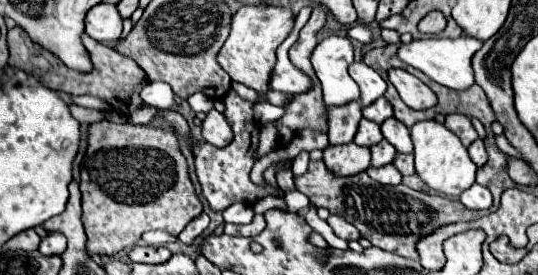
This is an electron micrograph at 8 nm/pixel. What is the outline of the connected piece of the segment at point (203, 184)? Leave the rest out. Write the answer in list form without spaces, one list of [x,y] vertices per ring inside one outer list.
[[[232,89],[228,93],[228,97],[224,99],[226,101],[226,111],[224,111],[224,117],[226,121],[230,123],[232,131],[234,131],[234,139],[230,145],[226,145],[224,149],[216,149],[212,145],[207,143],[197,143],[194,140],[192,133],[190,133],[190,127],[186,122],[186,119],[176,113],[176,111],[158,111],[157,115],[160,115],[166,123],[172,125],[172,129],[186,141],[190,141],[190,149],[192,149],[192,155],[194,155],[194,167],[196,167],[196,177],[198,177],[198,183],[200,183],[200,189],[202,189],[202,195],[204,199],[210,203],[210,207],[214,211],[224,211],[228,205],[232,203],[238,203],[238,201],[246,201],[246,203],[256,203],[256,199],[262,199],[266,195],[274,195],[274,189],[272,187],[256,187],[252,181],[250,181],[250,169],[254,165],[254,149],[258,147],[258,133],[260,133],[260,127],[258,123],[252,119],[252,103],[250,101],[244,101],[240,99]]]

